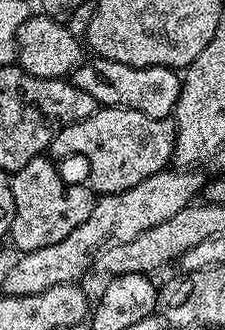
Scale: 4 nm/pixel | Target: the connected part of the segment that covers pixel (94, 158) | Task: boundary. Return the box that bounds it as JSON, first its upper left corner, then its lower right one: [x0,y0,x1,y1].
[49,107,175,195]

